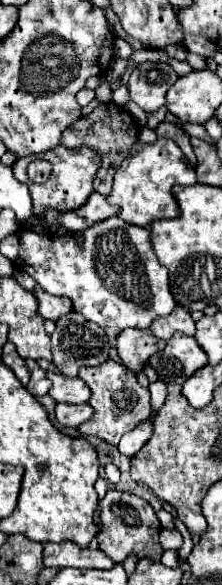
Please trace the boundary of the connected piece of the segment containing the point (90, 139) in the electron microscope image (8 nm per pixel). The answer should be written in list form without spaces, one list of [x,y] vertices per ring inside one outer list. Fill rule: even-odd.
[[[105,103],[105,105],[99,105],[97,109],[93,109],[89,115],[77,119],[77,123],[71,123],[65,129],[65,135],[61,135],[61,145],[65,145],[65,147],[91,147],[93,151],[97,151],[103,157],[103,165],[97,171],[93,187],[97,193],[107,197],[113,187],[113,175],[115,175],[117,167],[123,163],[125,155],[129,155],[129,151],[137,143],[137,133],[139,133],[137,125],[135,125],[133,117],[125,111],[125,107],[119,107],[115,103]]]

